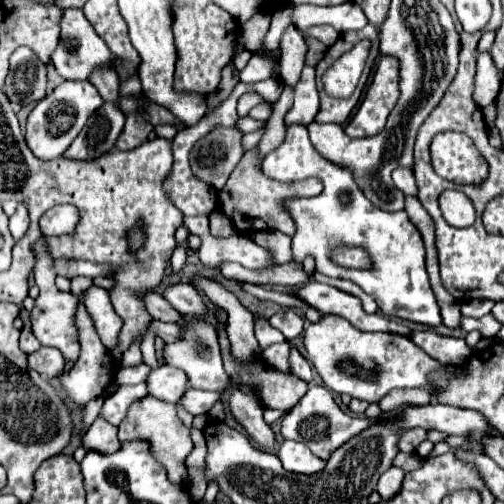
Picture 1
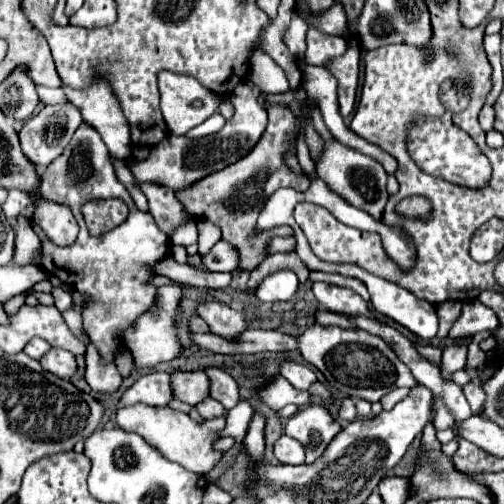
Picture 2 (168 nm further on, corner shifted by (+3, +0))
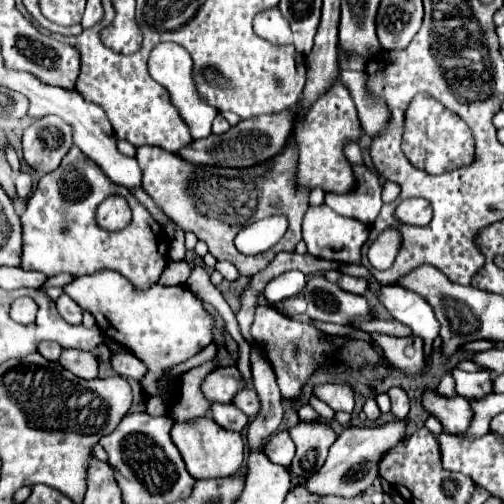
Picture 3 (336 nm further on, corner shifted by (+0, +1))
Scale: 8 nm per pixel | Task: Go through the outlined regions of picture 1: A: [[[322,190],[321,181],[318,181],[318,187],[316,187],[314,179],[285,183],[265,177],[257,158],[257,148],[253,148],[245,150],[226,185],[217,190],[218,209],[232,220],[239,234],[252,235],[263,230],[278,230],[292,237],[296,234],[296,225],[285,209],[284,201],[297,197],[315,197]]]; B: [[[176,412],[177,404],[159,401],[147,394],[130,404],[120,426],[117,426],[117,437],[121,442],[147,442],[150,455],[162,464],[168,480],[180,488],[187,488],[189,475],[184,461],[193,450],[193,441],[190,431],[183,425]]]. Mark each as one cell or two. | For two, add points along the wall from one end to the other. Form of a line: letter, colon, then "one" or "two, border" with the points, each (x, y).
A: one
B: one

